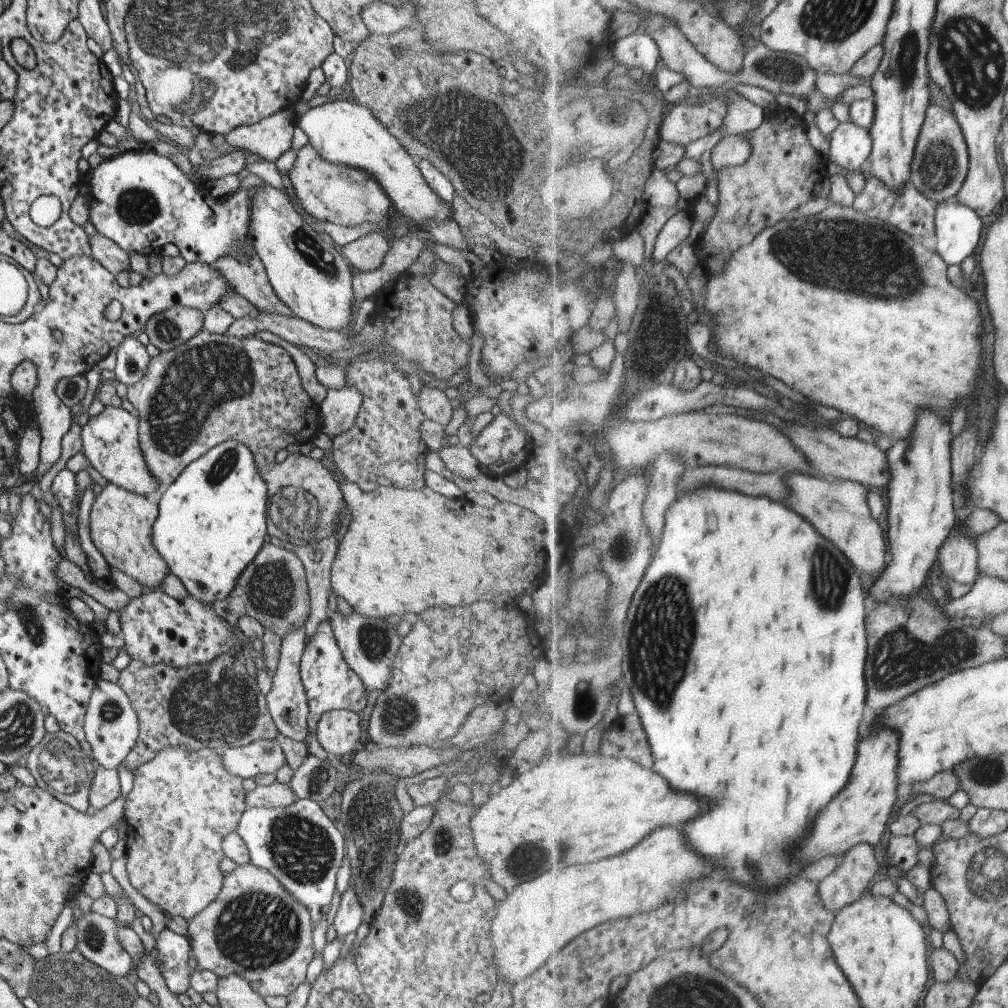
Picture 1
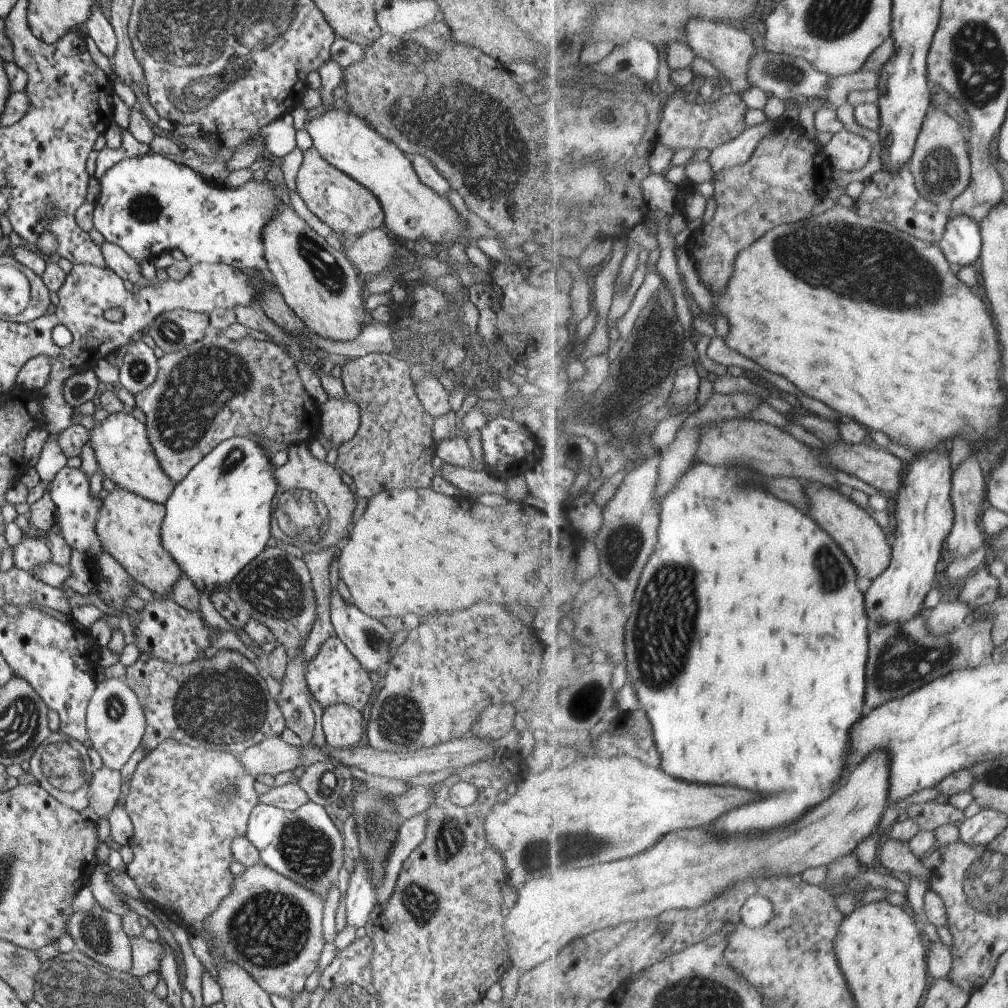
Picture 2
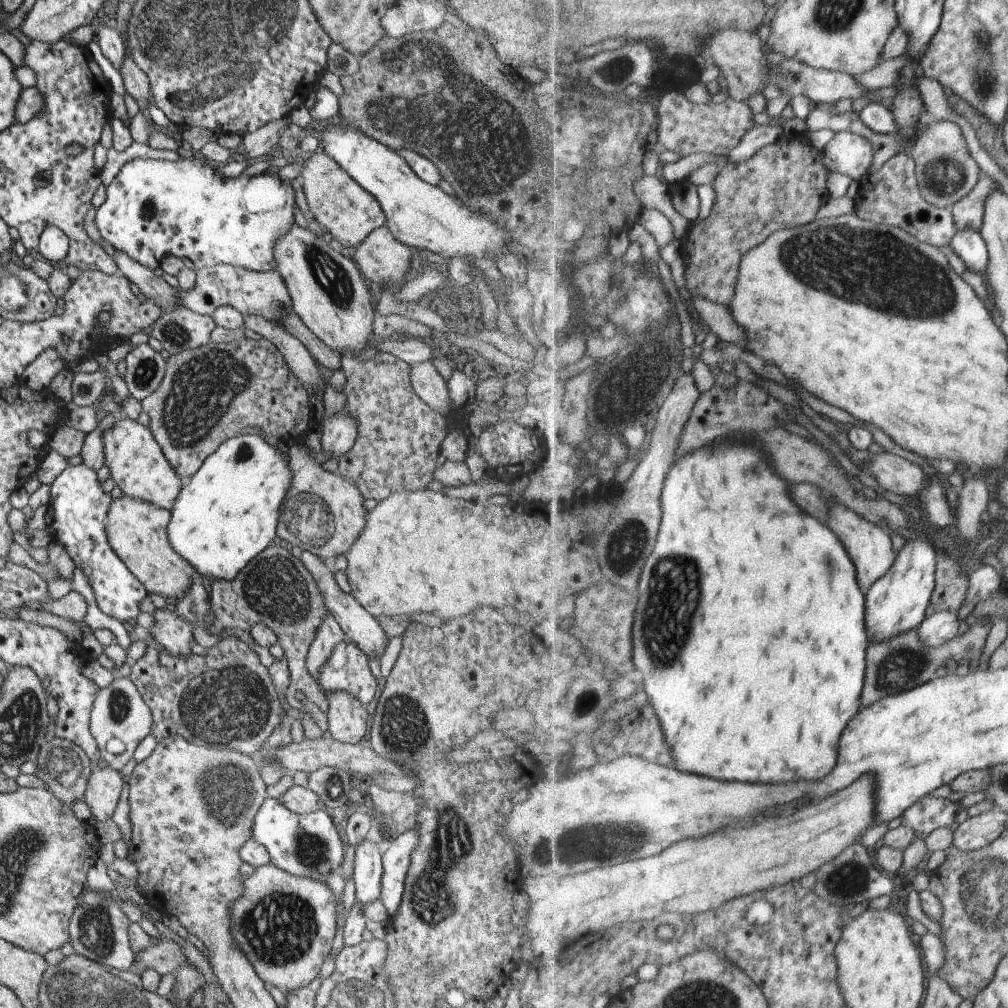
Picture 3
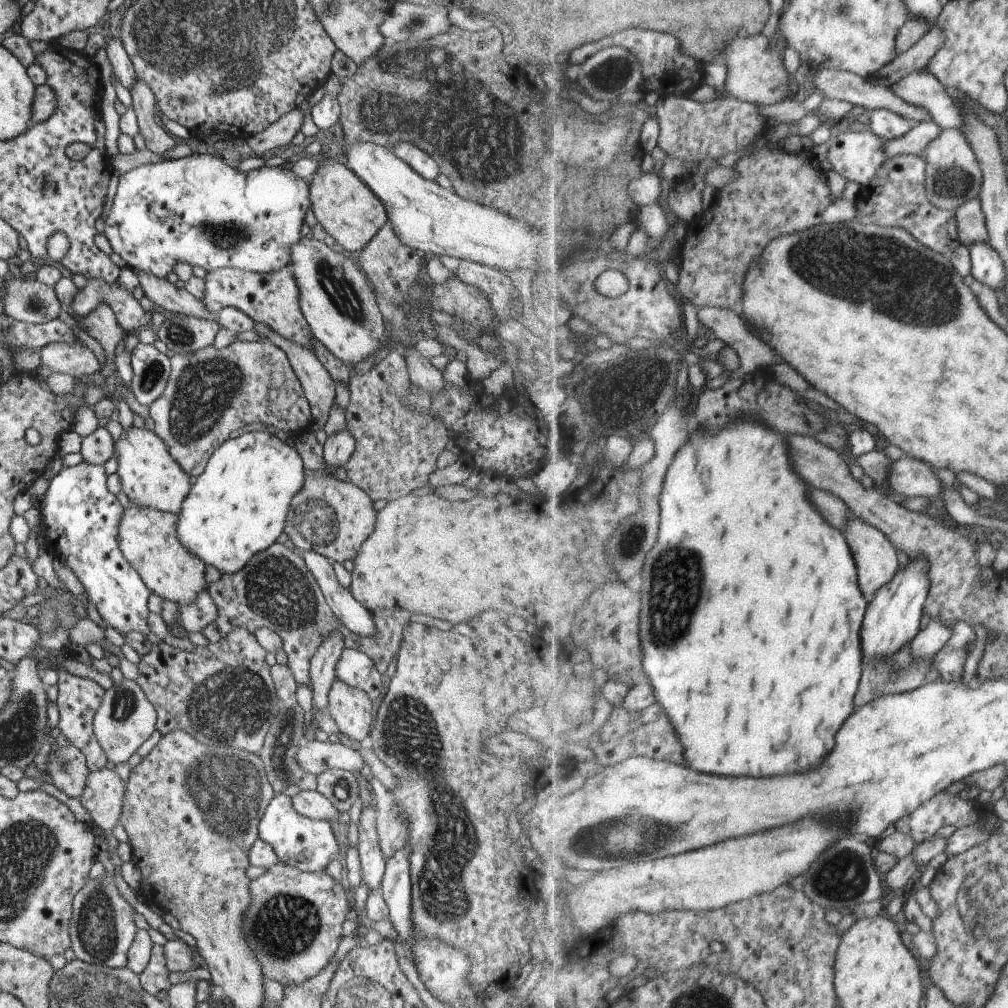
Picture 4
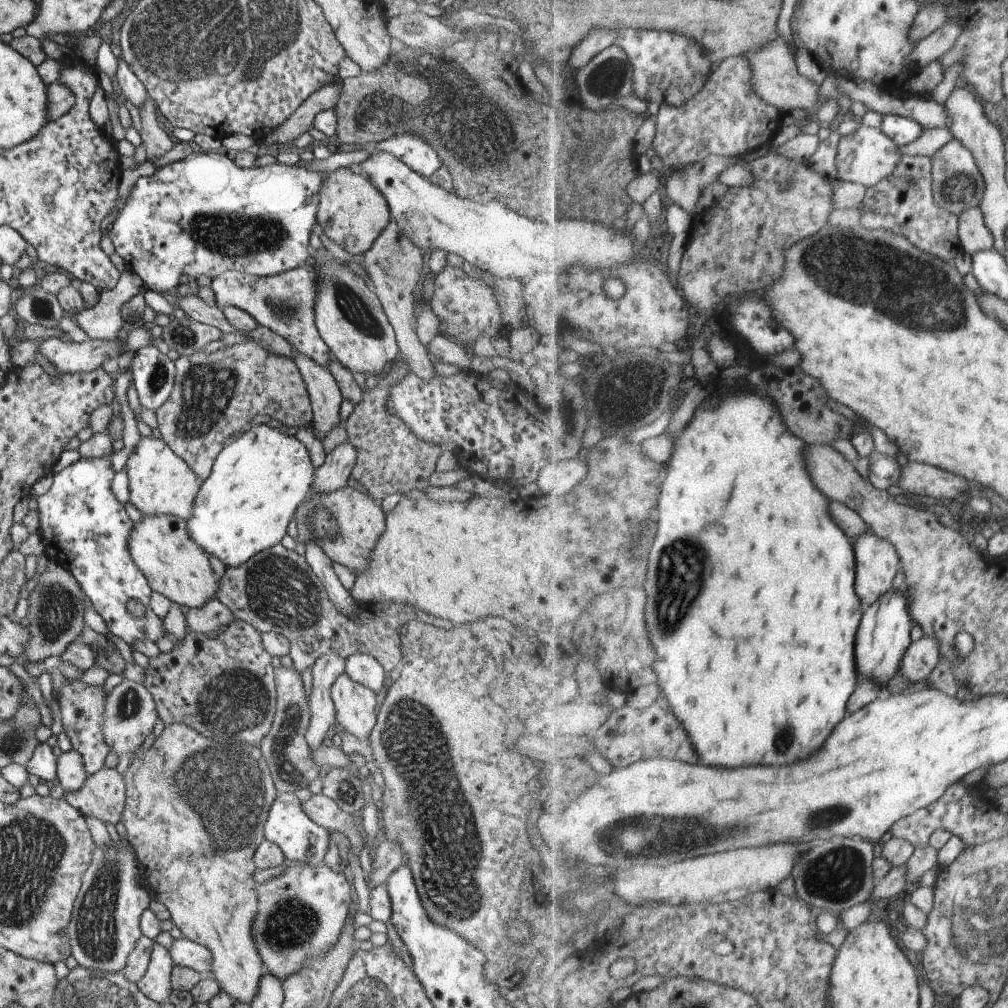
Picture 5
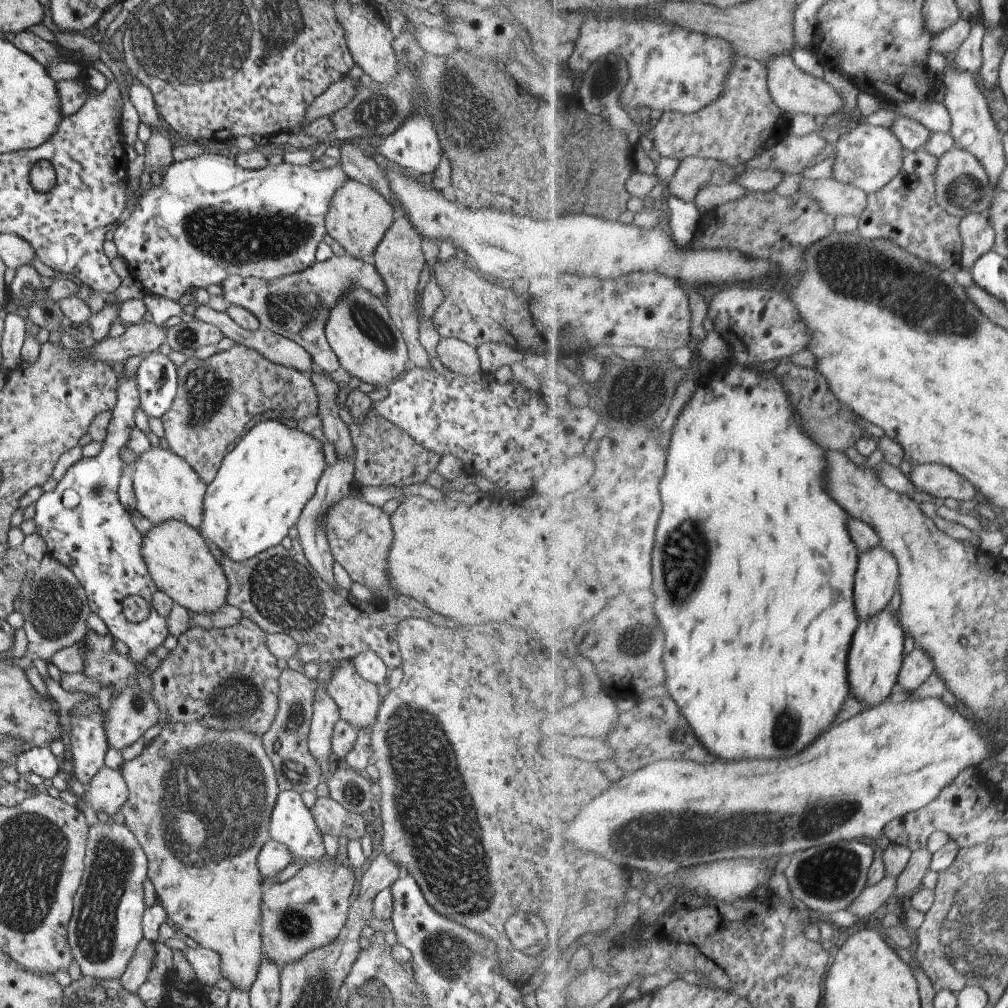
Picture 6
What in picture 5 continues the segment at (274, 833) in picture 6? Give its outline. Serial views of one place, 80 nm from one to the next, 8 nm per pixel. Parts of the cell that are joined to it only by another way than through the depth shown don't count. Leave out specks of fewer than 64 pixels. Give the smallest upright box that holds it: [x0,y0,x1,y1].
[262,793,330,866]

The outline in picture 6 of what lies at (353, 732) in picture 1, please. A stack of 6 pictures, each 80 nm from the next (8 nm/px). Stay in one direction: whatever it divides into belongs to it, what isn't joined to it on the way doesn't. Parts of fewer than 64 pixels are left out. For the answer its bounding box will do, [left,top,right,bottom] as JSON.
[325,659,380,732]

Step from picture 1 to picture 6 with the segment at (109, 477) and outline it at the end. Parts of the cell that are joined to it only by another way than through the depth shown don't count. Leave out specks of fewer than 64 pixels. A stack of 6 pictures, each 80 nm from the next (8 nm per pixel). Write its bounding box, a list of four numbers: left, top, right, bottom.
[129,447,205,528]

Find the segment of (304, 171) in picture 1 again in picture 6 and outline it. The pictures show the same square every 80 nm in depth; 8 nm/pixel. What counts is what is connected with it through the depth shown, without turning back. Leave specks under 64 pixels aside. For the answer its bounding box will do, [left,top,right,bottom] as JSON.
[323,178,395,261]

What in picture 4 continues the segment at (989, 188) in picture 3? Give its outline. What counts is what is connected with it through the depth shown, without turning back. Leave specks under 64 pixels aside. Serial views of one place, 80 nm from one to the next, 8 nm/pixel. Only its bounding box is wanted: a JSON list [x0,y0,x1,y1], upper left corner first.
[957,199,989,248]

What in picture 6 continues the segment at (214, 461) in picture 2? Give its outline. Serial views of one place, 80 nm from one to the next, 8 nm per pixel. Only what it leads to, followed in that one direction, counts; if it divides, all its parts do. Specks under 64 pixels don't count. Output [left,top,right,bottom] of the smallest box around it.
[195,421,325,562]

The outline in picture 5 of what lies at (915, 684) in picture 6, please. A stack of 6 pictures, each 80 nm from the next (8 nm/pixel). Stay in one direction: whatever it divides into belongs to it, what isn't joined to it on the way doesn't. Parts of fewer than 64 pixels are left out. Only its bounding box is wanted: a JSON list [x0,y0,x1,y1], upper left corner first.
[901,636,941,683]

